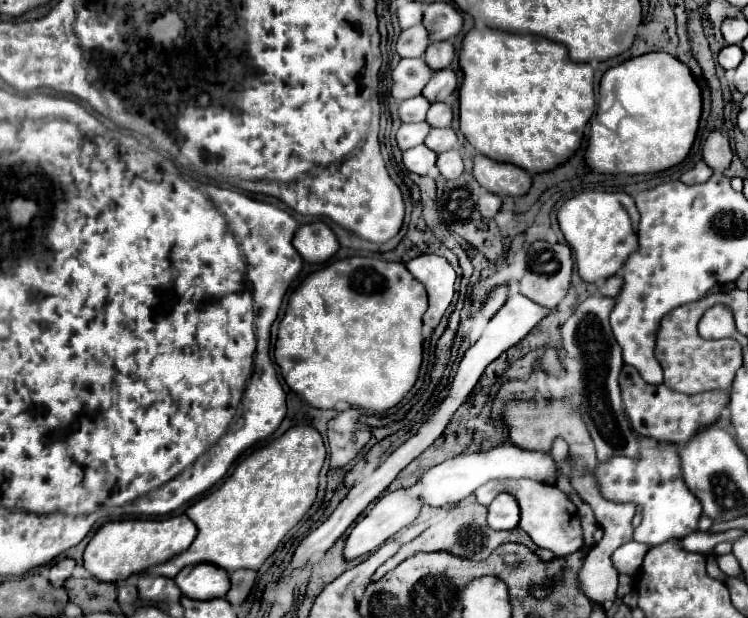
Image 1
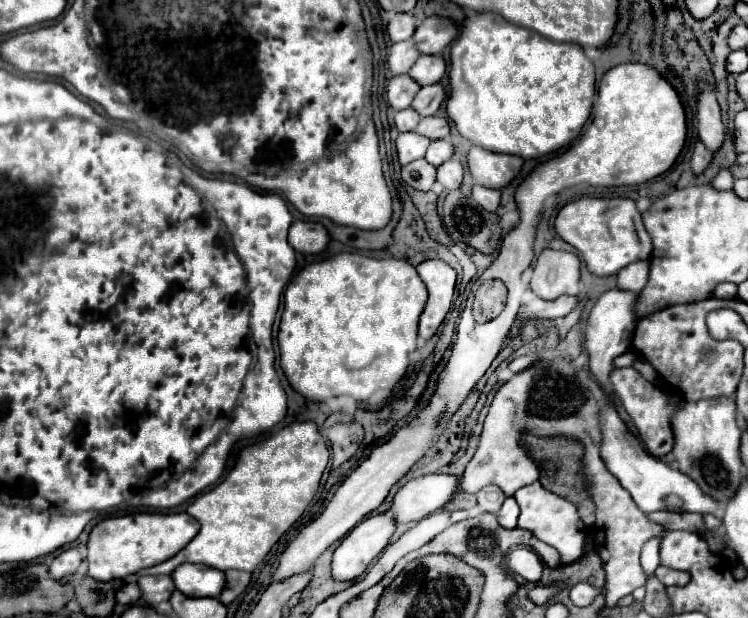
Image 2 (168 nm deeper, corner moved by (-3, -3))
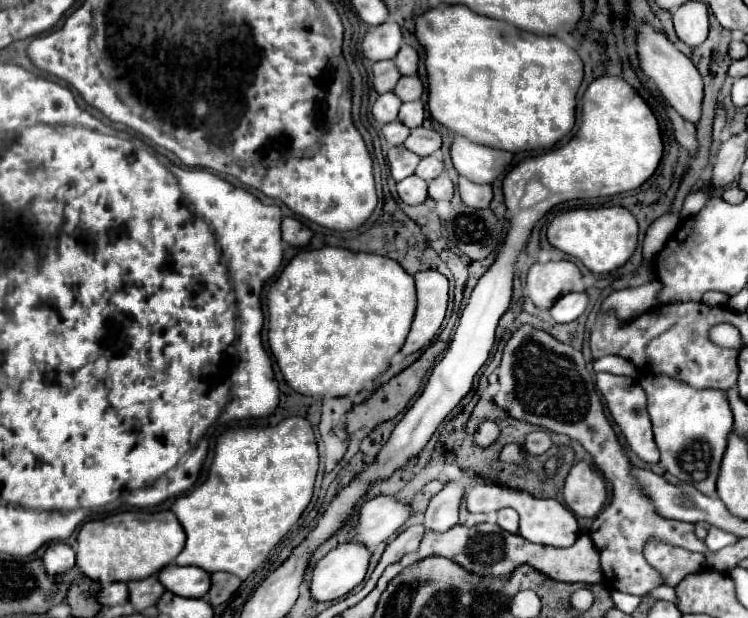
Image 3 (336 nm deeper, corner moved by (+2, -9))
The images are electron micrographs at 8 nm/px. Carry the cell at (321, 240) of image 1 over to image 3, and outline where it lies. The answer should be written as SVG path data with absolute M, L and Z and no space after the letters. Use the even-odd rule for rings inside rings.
M285 218L281 230L283 230L283 240L295 248L305 248L313 236L313 232L295 218Z

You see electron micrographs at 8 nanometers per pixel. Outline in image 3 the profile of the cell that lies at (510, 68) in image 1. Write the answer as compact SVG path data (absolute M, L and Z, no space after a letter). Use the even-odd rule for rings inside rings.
M449 6L449 8L427 10L417 20L417 38L419 38L419 42L423 40L423 46L427 50L425 66L427 66L427 74L429 74L429 112L437 122L441 122L449 130L453 130L457 136L463 136L463 138L467 136L467 138L471 138L471 142L483 142L483 146L499 146L499 150L519 154L519 152L549 150L573 130L575 108L577 108L577 92L579 92L579 86L583 82L583 62L577 56L575 48L569 46L565 40L561 40L557 36L537 36L537 34L531 34L531 32L523 32L523 30L511 26L509 22L479 16L473 10L469 10L467 6Z

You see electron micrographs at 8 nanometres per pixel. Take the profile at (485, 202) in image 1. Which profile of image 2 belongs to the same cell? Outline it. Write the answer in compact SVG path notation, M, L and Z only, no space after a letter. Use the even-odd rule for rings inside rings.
M474 184L472 186L472 198L482 208L486 208L488 212L496 212L498 206L500 206L500 190L496 190L496 188L486 188L486 186Z

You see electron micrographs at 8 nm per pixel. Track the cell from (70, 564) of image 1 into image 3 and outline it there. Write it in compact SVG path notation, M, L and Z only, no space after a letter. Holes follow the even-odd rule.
M49 544L43 554L43 564L49 576L63 574L75 566L75 552L67 544Z

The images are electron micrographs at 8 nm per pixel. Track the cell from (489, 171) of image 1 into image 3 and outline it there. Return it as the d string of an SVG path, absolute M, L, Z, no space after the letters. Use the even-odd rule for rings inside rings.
M455 138L451 146L451 160L461 176L475 184L491 184L511 166L513 154L473 144L467 138Z

